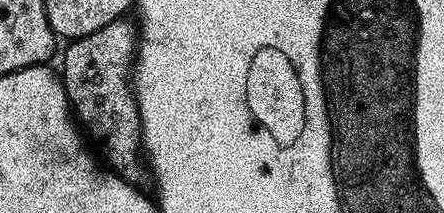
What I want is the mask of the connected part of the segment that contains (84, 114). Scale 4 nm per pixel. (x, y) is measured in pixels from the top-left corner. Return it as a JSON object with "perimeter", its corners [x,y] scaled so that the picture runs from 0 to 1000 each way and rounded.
{"perimeter":[[[275,85],[232,122],[232,141],[214,141],[214,160],[196,160],[176,188],[153,192],[155,230],[146,244],[146,338],[142,390],[146,437],[180,596],[196,624],[198,653],[227,690],[236,728],[234,765],[279,845],[309,854],[318,826],[322,770],[322,681],[318,667],[318,540],[309,512],[309,441],[300,423],[300,329],[309,277],[313,131],[291,85]]]}

